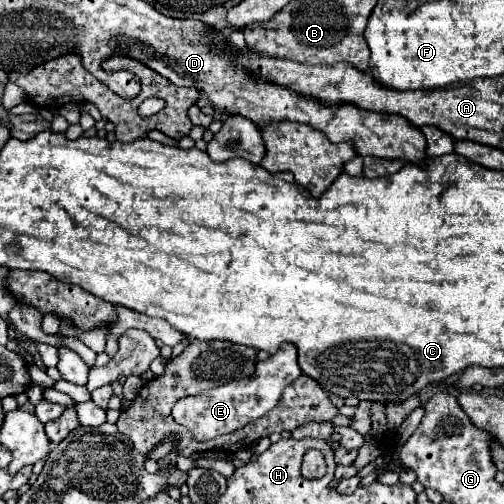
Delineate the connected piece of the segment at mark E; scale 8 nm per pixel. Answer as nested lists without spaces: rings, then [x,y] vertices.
[[[284,344],[278,350],[278,354],[272,354],[268,360],[256,364],[254,376],[228,382],[200,396],[186,396],[174,404],[172,416],[178,424],[186,426],[198,442],[206,442],[216,436],[230,434],[238,428],[244,428],[246,424],[264,416],[280,402],[284,388],[292,384],[300,374],[302,370],[298,366],[298,350],[294,348],[294,344]]]

